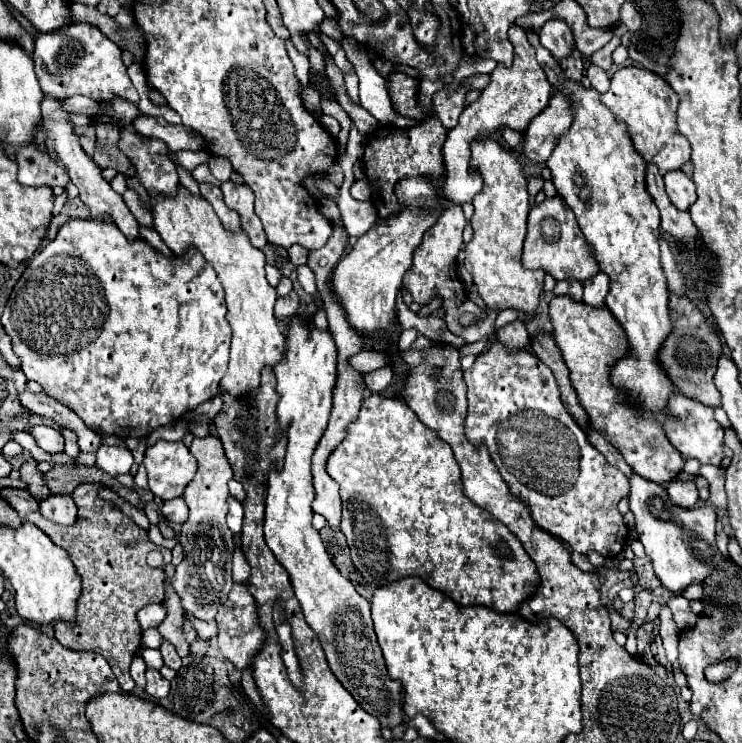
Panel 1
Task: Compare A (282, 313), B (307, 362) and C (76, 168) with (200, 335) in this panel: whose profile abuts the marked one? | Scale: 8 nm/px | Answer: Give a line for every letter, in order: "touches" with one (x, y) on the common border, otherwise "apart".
A: apart
B: apart
C: touches (117, 227)

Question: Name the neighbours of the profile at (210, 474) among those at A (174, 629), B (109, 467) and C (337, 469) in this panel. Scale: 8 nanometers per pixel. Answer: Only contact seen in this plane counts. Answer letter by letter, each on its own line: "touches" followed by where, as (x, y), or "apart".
A: touches (176, 592)
B: apart
C: apart

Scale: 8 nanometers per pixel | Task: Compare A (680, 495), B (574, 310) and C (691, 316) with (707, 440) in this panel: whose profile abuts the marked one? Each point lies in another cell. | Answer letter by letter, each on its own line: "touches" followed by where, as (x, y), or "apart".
A: apart
B: touches (672, 443)
C: touches (695, 400)

